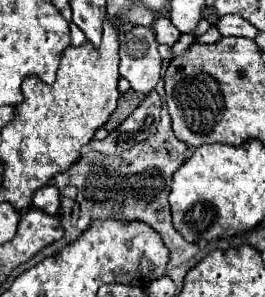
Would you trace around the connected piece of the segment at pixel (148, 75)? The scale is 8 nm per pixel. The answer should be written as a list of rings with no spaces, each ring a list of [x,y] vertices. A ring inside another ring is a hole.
[[[145,26],[131,28],[121,34],[119,74],[129,80],[131,88],[149,94],[161,78],[161,54],[157,50],[155,32]]]

